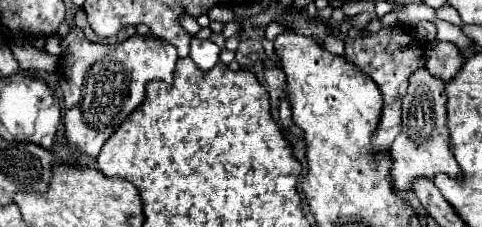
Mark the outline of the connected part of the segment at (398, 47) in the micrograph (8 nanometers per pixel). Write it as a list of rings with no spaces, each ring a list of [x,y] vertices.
[[[383,26],[379,32],[365,30],[361,36],[345,40],[345,60],[359,66],[367,76],[371,76],[383,94],[385,106],[381,122],[373,136],[373,146],[377,150],[387,150],[393,144],[397,132],[401,132],[401,100],[407,96],[409,76],[415,70],[425,68],[425,46],[427,42],[419,38],[417,30],[407,26]]]

